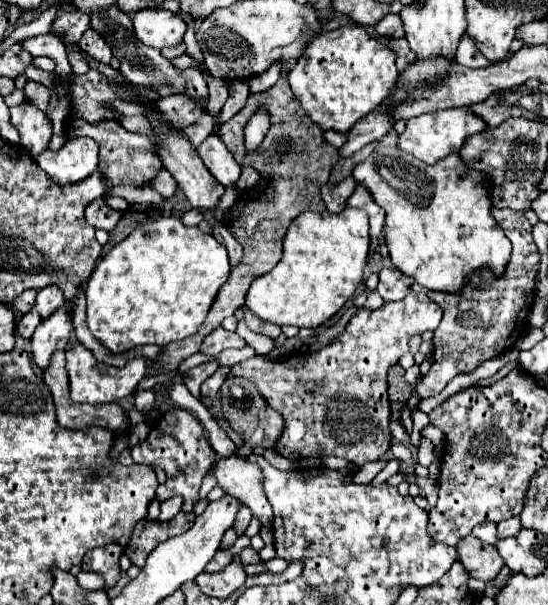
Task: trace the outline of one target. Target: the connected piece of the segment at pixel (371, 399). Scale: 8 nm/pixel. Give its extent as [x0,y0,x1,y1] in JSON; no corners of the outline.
[231,293,441,465]

